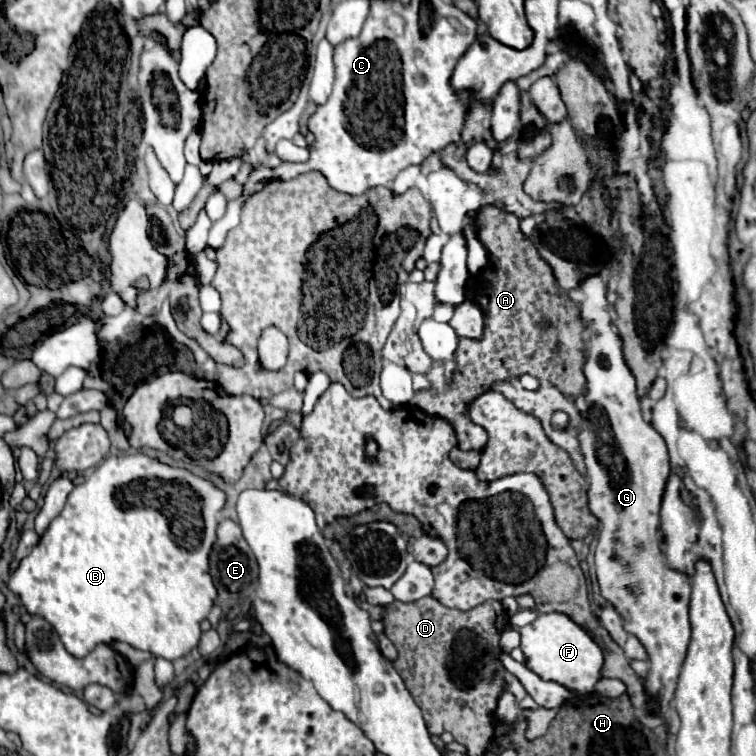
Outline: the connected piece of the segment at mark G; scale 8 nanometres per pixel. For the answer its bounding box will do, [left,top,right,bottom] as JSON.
[579,276,691,728]

